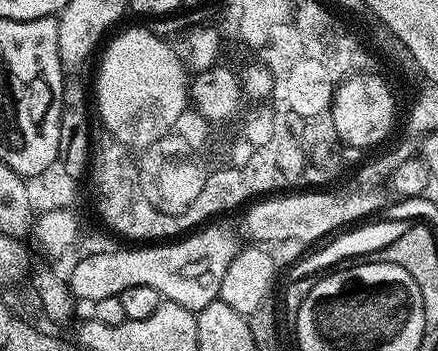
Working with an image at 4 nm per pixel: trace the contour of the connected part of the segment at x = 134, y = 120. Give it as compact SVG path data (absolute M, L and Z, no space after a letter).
M143 27L121 32L105 49L95 85L99 117L106 134L131 151L142 151L170 132L183 107L183 77L177 65L180 54L159 36Z

